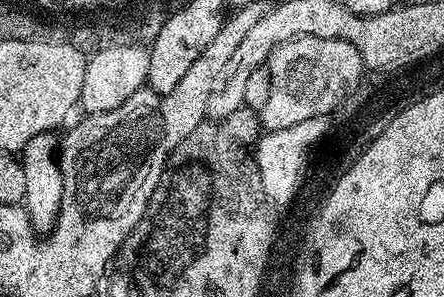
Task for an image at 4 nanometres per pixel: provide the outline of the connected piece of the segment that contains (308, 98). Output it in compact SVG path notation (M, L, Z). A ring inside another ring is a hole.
M298 35L296 39L290 39L282 43L280 47L275 47L265 65L269 69L271 84L269 85L269 101L265 101L263 108L257 112L263 131L289 129L291 125L297 125L297 121L309 121L309 117L321 114L322 111L331 107L343 91L348 92L349 89L353 89L365 74L362 55L351 50L349 41L308 35Z

